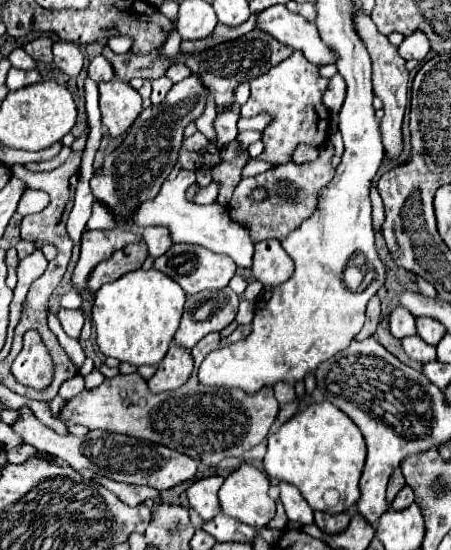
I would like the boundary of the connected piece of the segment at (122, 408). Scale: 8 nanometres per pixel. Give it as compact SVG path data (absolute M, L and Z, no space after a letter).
M240 326L228 338L222 338L220 334L208 334L208 338L202 338L192 348L194 367L190 380L174 392L152 394L138 372L128 376L118 374L116 378L104 380L98 388L82 390L76 398L72 398L62 410L62 420L82 424L88 430L98 428L164 444L202 462L204 466L218 466L224 458L238 458L268 436L268 430L280 410L274 390L272 386L264 386L254 396L248 396L240 388L204 386L198 382L196 372L212 350L234 344L250 332L252 326Z

